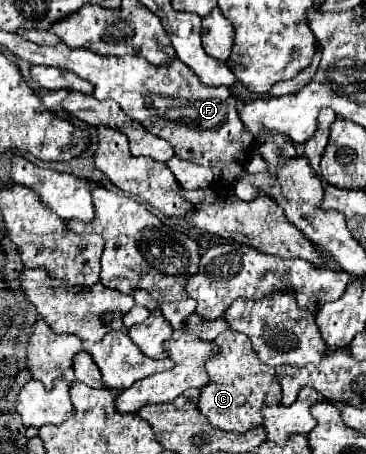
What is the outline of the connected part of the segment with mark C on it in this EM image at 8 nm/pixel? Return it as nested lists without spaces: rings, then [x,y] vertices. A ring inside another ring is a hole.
[[[224,331],[214,339],[214,345],[218,347],[218,351],[210,359],[206,359],[206,373],[210,377],[210,383],[200,389],[198,409],[214,427],[222,431],[244,433],[250,427],[262,423],[260,409],[264,403],[276,405],[282,399],[274,367],[258,361],[258,355],[254,353],[246,335]]]

